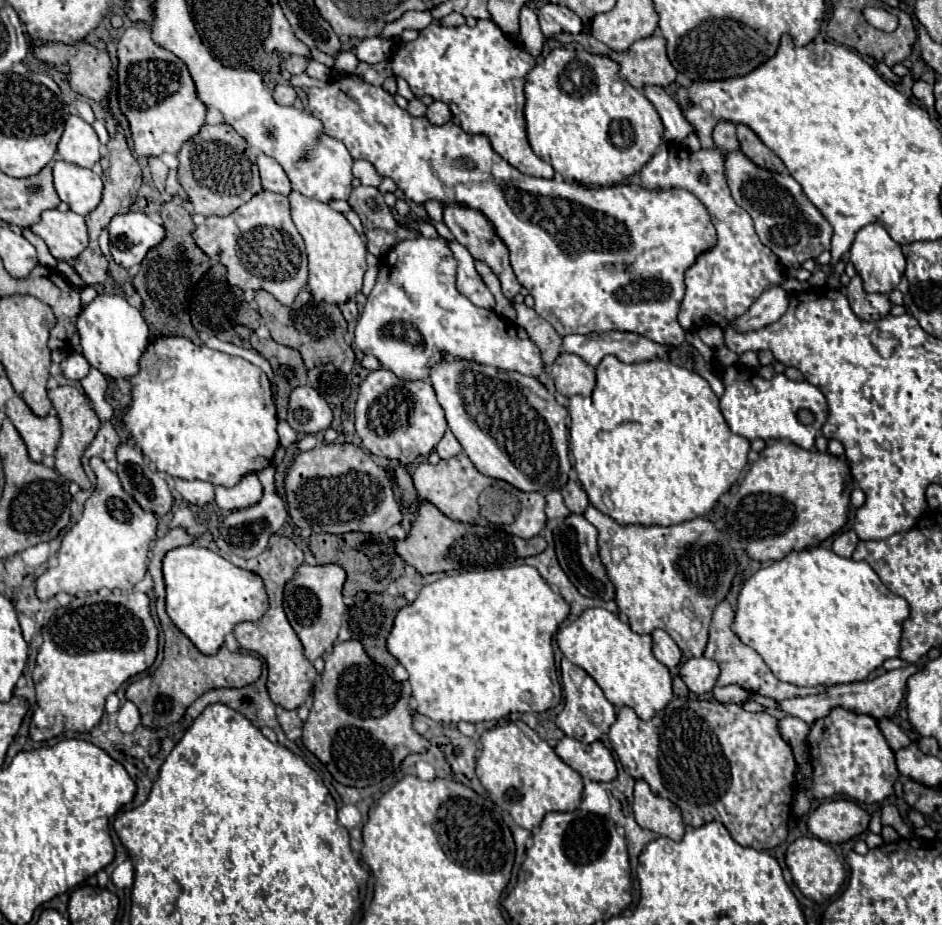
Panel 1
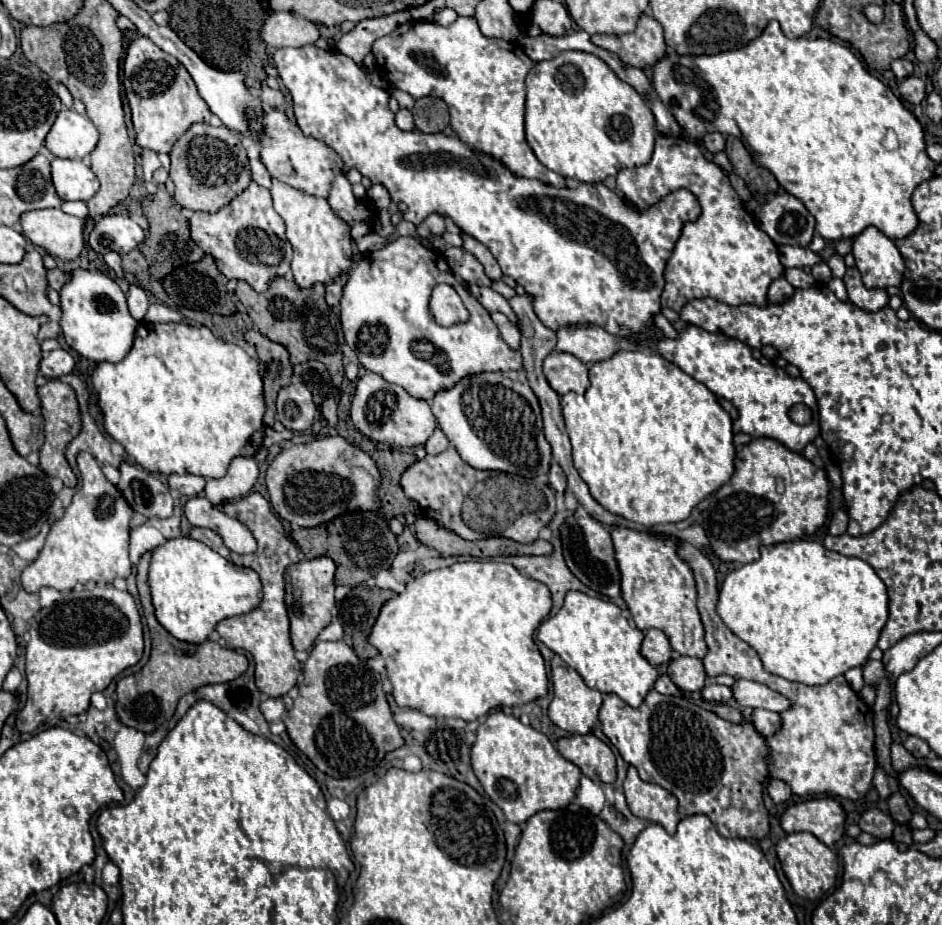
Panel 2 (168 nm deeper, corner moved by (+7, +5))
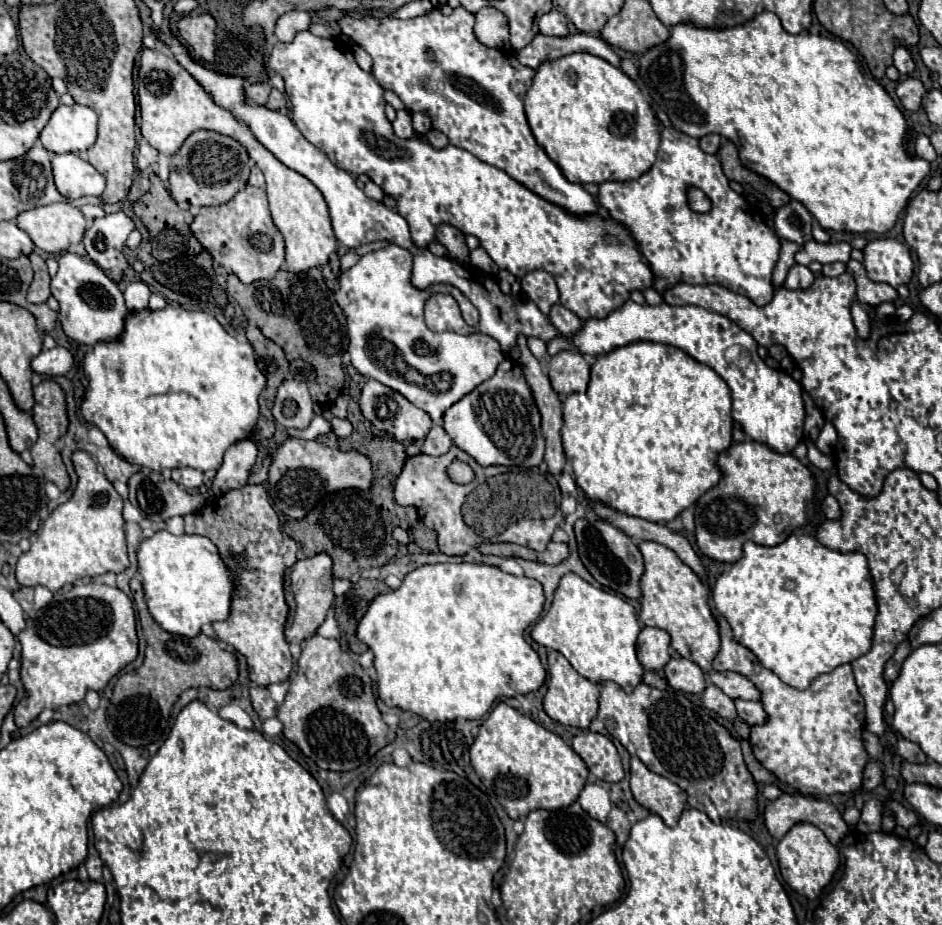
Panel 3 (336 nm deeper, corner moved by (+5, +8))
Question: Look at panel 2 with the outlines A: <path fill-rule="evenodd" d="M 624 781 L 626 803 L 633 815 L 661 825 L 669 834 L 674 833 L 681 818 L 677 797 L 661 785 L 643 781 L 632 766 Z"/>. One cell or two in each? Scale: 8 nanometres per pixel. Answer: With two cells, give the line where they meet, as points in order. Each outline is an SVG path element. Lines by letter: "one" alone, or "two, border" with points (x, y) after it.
A: one

